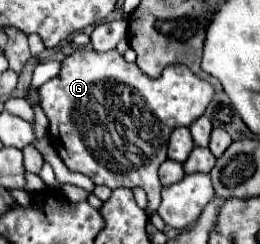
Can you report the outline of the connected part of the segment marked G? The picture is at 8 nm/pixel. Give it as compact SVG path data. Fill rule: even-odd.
M80 49L62 61L58 77L40 87L42 109L50 121L48 137L60 159L70 171L88 175L96 185L116 187L142 187L148 195L146 215L156 213L160 205L160 179L158 167L166 161L166 145L172 129L190 127L210 105L214 89L208 81L196 77L184 65L170 65L158 79L150 79L140 71L136 63L128 63L118 51L98 53L92 49Z

